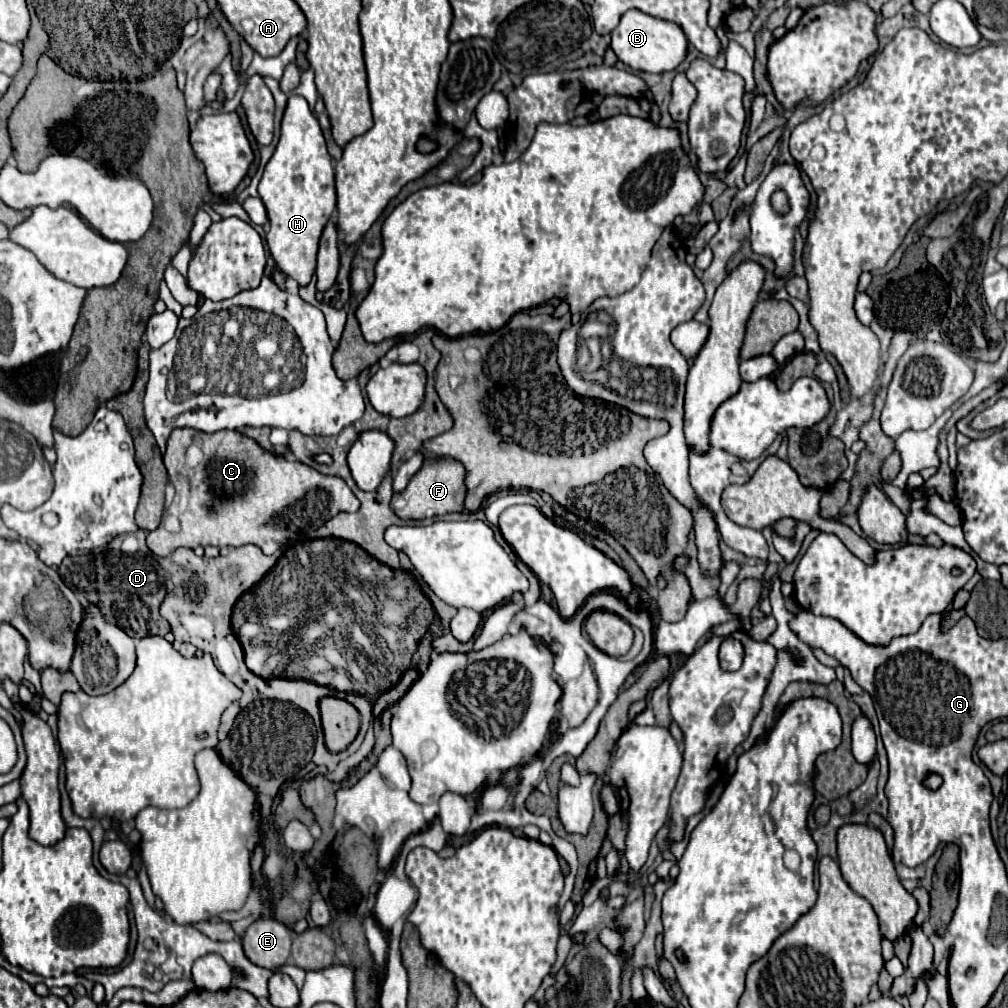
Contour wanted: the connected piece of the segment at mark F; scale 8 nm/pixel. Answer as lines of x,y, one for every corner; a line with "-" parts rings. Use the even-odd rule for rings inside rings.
426,459
422,469
410,479
404,493
394,493
390,507
400,519
406,519
406,521
464,511
464,495
466,495
464,475
466,475
466,471
464,471
462,463
458,463
454,459
436,459
436,461

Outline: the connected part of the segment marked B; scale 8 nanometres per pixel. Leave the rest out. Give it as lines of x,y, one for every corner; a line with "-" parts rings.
630,9
622,15
620,25
612,31
612,49
618,55
618,59
632,69
648,73
664,73
674,71
684,61
688,53
688,39
678,23
652,17
638,9

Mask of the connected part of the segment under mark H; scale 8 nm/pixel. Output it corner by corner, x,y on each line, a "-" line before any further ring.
292,95
282,119
282,133
276,151
258,183
258,195
268,211
266,245
276,267
298,285
308,285
316,271
318,241
324,225
336,209
334,165
316,117
304,97

